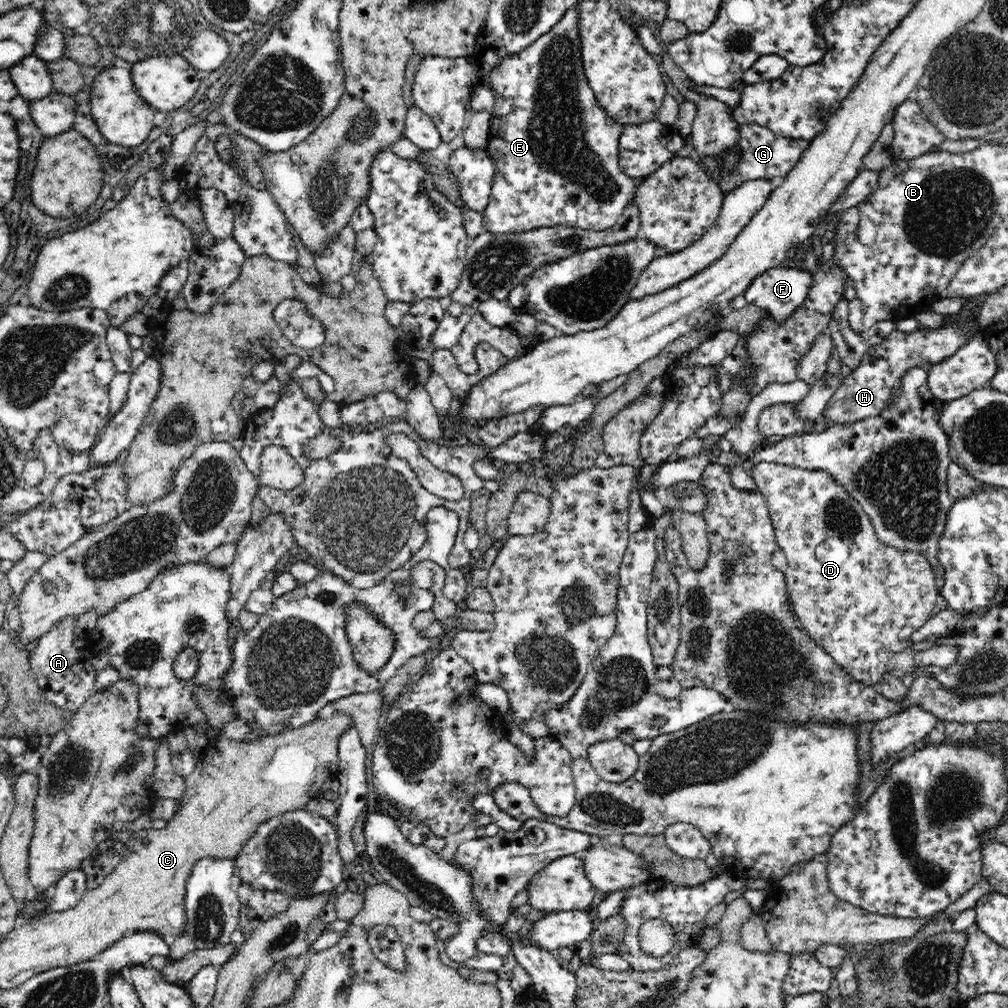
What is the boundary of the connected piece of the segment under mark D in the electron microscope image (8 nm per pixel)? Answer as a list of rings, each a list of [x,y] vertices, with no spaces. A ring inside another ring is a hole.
[[[758,463],[752,470],[752,478],[766,500],[778,546],[787,558],[788,566],[783,573],[798,627],[805,629],[816,645],[830,653],[834,662],[854,680],[875,686],[888,671],[889,659],[906,651],[912,634],[932,617],[938,593],[930,561],[920,553],[899,551],[882,543],[863,507],[826,471]]]

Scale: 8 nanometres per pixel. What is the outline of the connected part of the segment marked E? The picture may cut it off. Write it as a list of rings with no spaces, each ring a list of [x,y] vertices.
[[[572,5],[552,31],[542,35],[518,56],[506,56],[490,74],[496,100],[486,149],[494,157],[496,170],[490,200],[482,212],[482,229],[489,234],[504,235],[558,226],[606,230],[624,214],[642,182],[620,169],[618,153],[623,125],[600,108],[587,83],[579,52],[578,15],[570,11],[570,7]]]

